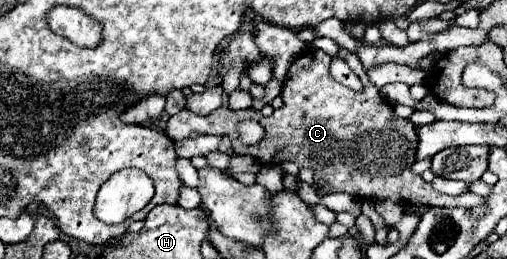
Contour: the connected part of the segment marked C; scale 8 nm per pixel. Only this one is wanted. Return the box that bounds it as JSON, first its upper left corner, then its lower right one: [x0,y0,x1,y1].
[165,48,483,208]

